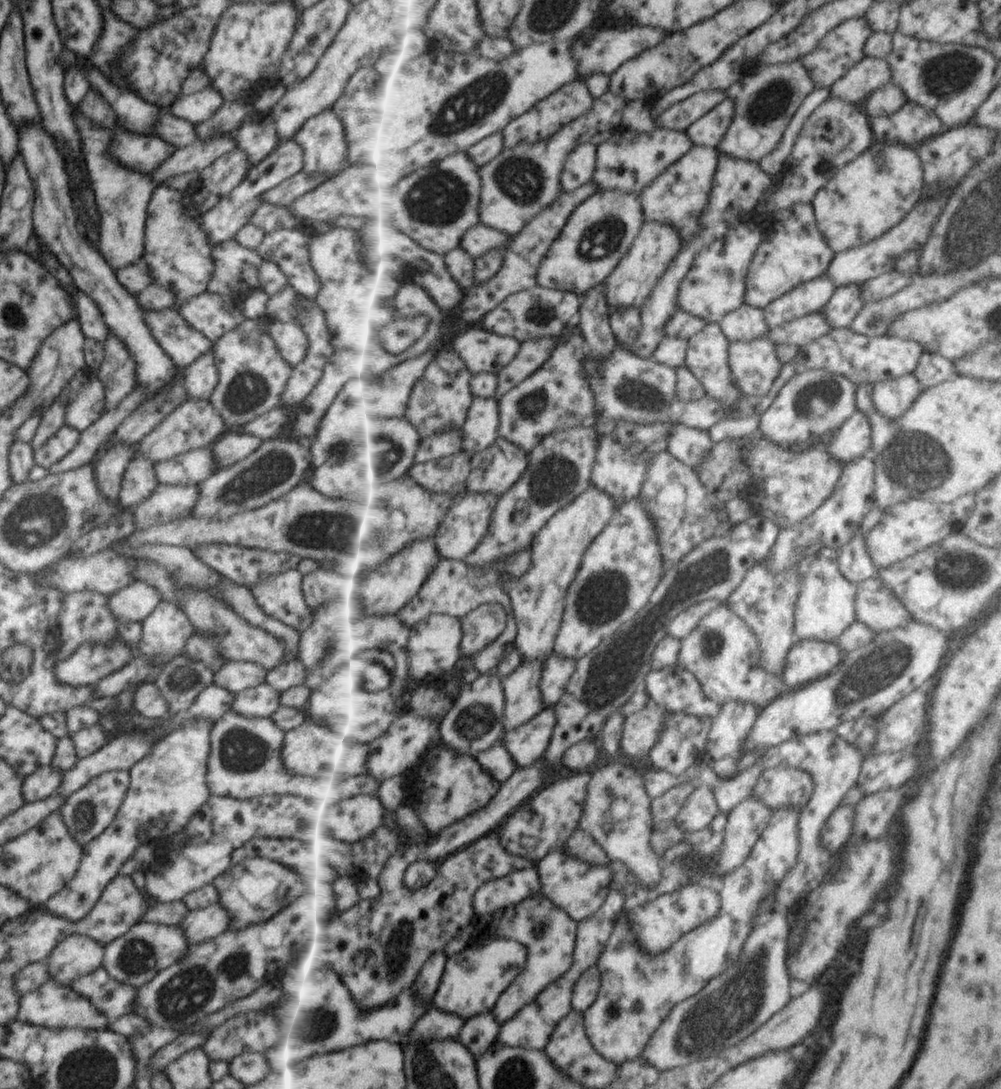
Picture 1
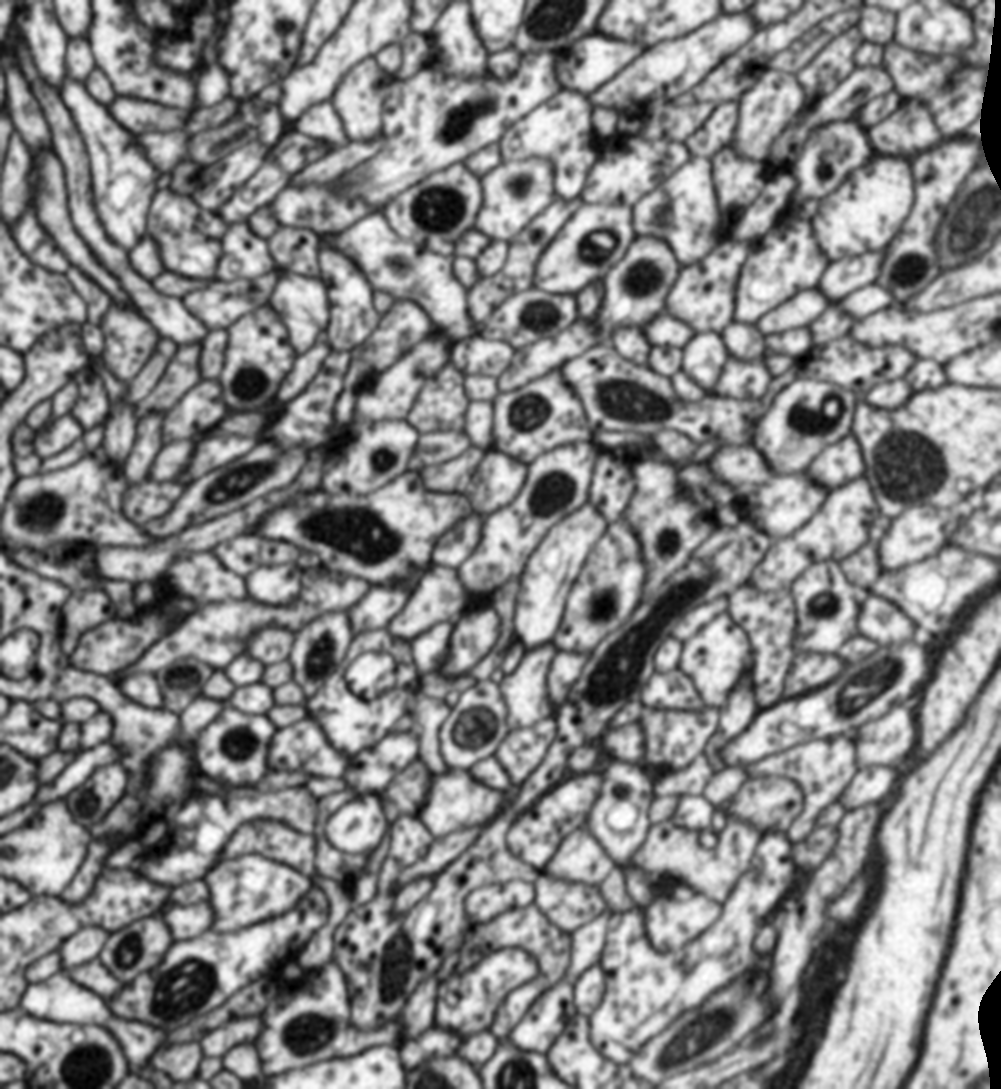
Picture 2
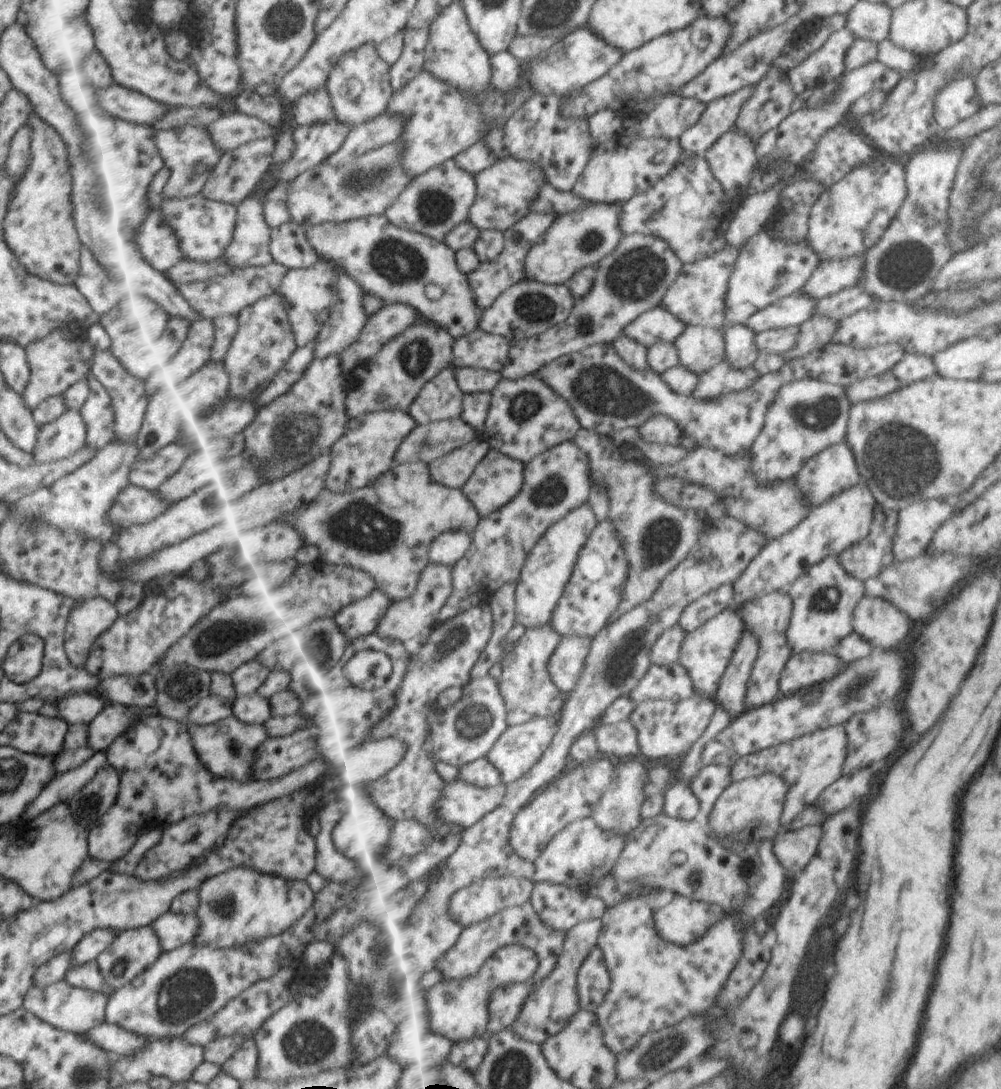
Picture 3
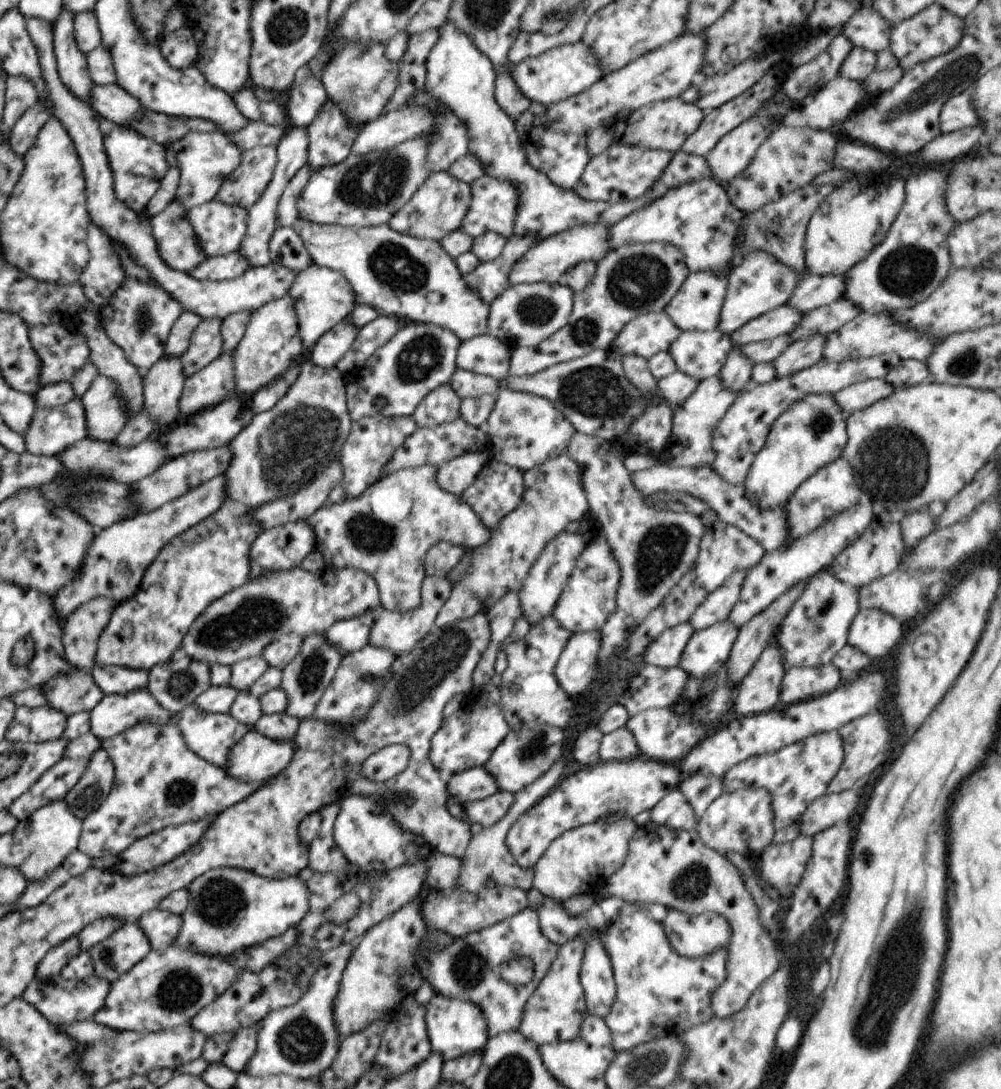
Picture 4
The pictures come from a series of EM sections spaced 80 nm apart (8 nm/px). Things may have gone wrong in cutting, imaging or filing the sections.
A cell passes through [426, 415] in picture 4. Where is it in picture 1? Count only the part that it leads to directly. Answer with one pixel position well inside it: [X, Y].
[440, 402]

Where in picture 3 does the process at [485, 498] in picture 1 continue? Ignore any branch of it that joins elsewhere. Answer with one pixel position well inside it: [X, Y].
[447, 549]

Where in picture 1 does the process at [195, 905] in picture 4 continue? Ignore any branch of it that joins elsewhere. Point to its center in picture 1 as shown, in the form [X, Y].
[252, 892]

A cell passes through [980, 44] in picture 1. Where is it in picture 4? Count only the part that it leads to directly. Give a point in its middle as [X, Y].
[935, 31]

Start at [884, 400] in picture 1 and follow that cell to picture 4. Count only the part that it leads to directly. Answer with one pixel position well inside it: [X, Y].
[850, 400]

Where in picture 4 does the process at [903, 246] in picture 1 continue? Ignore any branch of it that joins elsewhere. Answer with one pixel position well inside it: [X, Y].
[813, 291]

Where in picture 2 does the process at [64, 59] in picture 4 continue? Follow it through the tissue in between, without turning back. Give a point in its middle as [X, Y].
[124, 182]

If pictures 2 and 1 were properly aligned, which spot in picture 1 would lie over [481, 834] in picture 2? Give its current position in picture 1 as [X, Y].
[482, 828]

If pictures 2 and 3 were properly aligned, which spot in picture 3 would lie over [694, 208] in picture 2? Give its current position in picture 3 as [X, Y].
[692, 202]

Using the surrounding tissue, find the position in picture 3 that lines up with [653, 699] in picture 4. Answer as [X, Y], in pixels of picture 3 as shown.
[651, 693]

